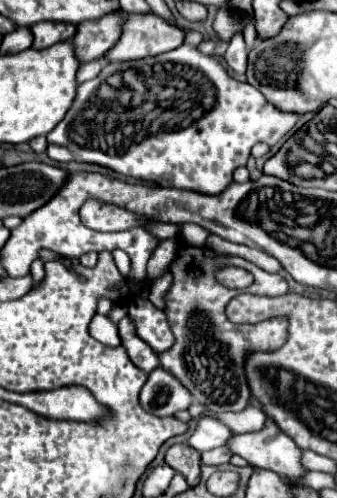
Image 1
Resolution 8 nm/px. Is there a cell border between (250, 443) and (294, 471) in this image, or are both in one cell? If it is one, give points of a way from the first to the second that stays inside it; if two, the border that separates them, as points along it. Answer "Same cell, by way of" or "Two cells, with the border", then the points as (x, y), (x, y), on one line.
Same cell, by way of (274, 450)

